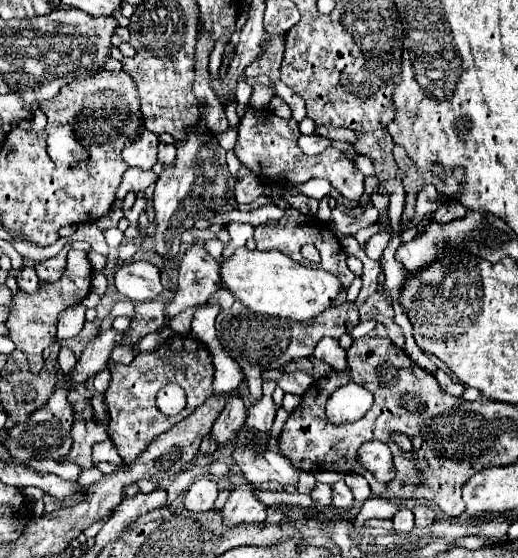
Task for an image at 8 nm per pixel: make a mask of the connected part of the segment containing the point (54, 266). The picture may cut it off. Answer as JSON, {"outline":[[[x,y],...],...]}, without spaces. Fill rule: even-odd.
{"outline":[[[66,243],[64,249],[62,249],[56,257],[46,259],[46,261],[40,261],[40,263],[34,265],[40,281],[44,281],[44,283],[54,283],[56,279],[60,279],[62,271],[66,269],[66,253],[68,253],[68,251],[70,251],[70,243]]]}

